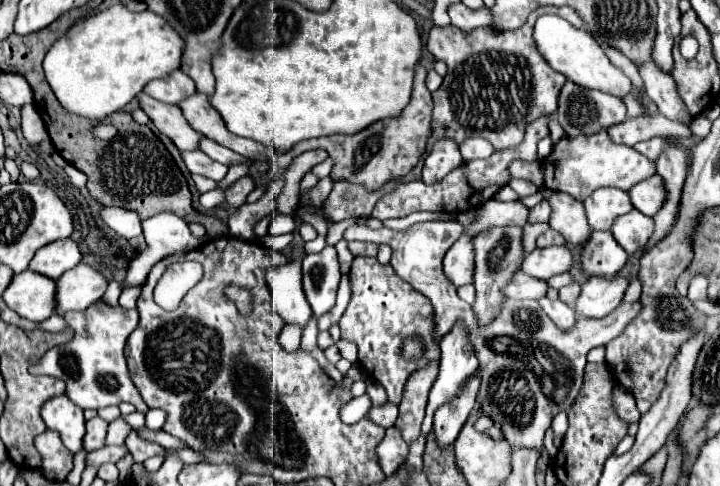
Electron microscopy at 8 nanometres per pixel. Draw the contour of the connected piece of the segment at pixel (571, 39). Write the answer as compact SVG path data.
M558 15L538 17L538 21L534 25L534 41L536 41L538 53L546 59L546 63L554 71L562 73L566 79L574 81L576 85L586 87L586 89L600 89L600 91L612 93L616 97L624 97L624 93L630 93L630 89L632 89L630 79L610 63L610 59L604 55L602 47L596 43L596 39L588 31L572 27L566 19L558 17Z

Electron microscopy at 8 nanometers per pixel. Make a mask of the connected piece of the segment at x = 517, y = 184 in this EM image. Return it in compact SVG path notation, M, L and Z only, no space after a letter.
M512 179L510 183L508 183L516 193L518 193L518 197L526 197L526 195L534 195L536 191L540 191L532 181L526 181L526 179Z

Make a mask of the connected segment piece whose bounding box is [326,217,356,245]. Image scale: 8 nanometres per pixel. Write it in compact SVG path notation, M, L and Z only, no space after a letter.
M354 217L334 223L334 225L328 229L328 237L326 237L326 241L332 243L332 245L336 245L336 243L342 239L342 233L344 233L348 227L352 227L352 225L356 225L356 219L354 219Z

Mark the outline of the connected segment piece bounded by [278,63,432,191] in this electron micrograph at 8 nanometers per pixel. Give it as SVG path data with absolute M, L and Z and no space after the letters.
M418 63L414 67L412 99L398 117L388 117L388 119L376 121L370 127L366 127L354 135L330 135L330 137L302 141L300 145L296 145L296 149L292 153L278 157L278 169L284 169L284 165L288 165L288 161L292 161L292 157L296 153L304 153L308 149L322 147L334 159L334 173L346 175L346 179L350 183L358 183L358 185L364 185L374 191L388 179L394 179L394 177L400 177L400 175L406 175L412 171L412 167L418 163L420 155L426 149L426 139L430 137L430 131L432 131L430 117L432 117L432 97L430 97L430 91L426 89L426 67Z

